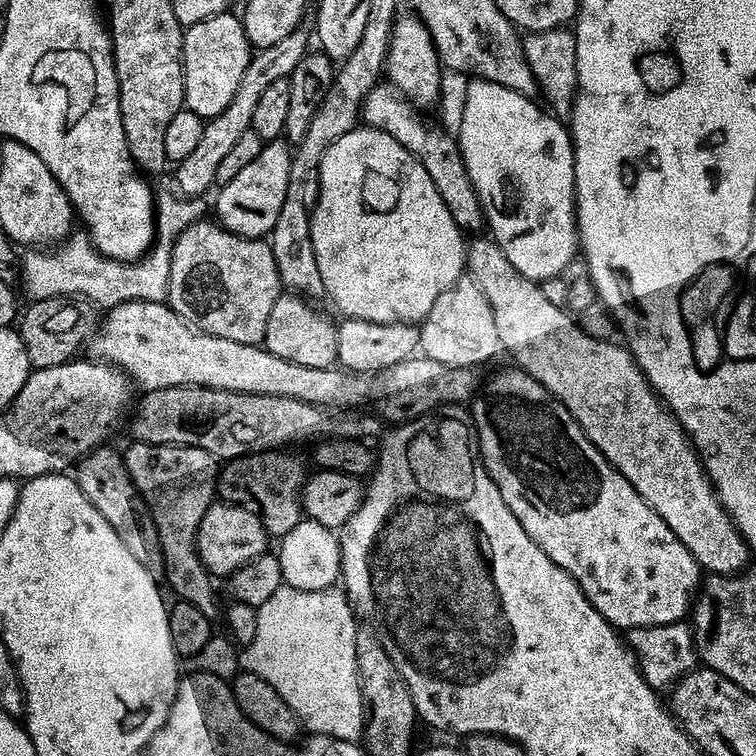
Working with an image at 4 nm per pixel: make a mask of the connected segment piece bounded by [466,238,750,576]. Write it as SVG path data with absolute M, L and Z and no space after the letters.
M491 238L476 240L473 244L471 241L467 245L466 272L467 275L472 277L474 282L478 282L482 294L486 294L486 302L490 302L490 310L494 310L494 327L498 329L501 349L505 353L508 351L516 359L513 360L515 367L521 368L523 372L533 376L550 395L562 402L562 406L566 406L566 410L570 410L570 414L576 419L578 426L586 434L589 442L624 475L626 482L630 482L630 486L634 486L636 493L658 513L662 518L662 522L666 522L666 526L670 526L670 530L674 530L678 542L682 542L682 546L686 546L686 550L690 550L690 554L696 560L696 563L700 565L701 569L713 576L735 576L749 567L750 560L748 559L750 559L750 553L748 544L741 538L740 531L736 529L732 519L730 519L720 504L720 500L716 496L716 489L708 481L708 475L704 472L704 466L700 463L700 458L696 454L696 449L692 446L692 441L685 434L683 426L676 421L675 416L664 407L660 397L656 395L656 391L649 386L648 379L642 374L640 367L636 365L636 359L628 351L627 347L620 342L598 342L598 338L590 338L590 334L582 334L582 330L576 325L575 319L564 308L554 306L554 302L548 301L542 295L542 290L537 281L526 278L522 274L518 274L518 270L514 270L514 265L510 263L510 258L506 258L506 254L502 254L502 250L496 245L496 241Z

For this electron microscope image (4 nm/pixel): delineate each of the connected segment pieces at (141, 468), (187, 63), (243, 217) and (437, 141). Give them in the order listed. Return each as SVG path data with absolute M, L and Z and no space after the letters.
M129 443L128 449L123 449L124 465L138 490L138 494L146 502L150 514L154 518L154 526L158 526L158 542L162 546L164 559L164 580L172 587L172 592L183 603L198 606L210 618L215 617L216 592L212 589L213 577L202 566L196 549L198 526L202 522L202 514L214 503L218 492L218 461L216 457L206 454L201 448L191 448L181 444L141 444Z
M231 11L184 28L184 108L205 118L222 114L238 91L254 49L244 33L244 22Z
M283 138L267 141L254 162L234 174L228 184L219 185L215 219L221 226L251 240L267 237L274 222L278 222L278 214L282 214L282 202L286 202L286 185L290 182L293 155L289 141Z
M381 82L375 88L370 90L370 94L366 94L364 106L362 109L362 120L367 127L377 128L386 134L390 134L390 138L394 138L394 142L402 142L402 146L406 146L406 150L410 150L410 154L414 154L414 158L418 158L418 162L422 162L422 166L426 170L426 174L430 174L430 182L434 182L434 186L438 190L438 194L442 194L442 202L446 202L446 210L450 210L450 218L454 218L456 225L465 233L471 234L479 228L485 227L484 207L480 205L478 194L474 190L474 182L470 182L470 174L464 165L464 159L460 153L460 145L455 135L447 136L440 128L435 128L428 120L423 120L421 109L404 99L391 84Z

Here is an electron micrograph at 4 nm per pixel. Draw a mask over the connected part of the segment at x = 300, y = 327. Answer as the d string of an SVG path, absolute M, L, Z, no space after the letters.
M282 294L270 309L270 318L266 318L266 334L263 347L286 362L298 362L298 366L318 366L331 368L337 363L338 334L337 325L331 324L316 308L311 308L305 297L295 294Z

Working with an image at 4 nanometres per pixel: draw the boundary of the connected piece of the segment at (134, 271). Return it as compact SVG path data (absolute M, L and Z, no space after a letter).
M171 187L168 188L155 189L156 235L152 247L139 260L123 264L119 260L106 258L97 248L90 246L90 241L84 234L80 234L74 244L64 242L51 250L29 251L29 256L22 260L22 280L24 276L24 288L29 292L29 297L32 300L45 300L55 296L74 296L89 300L100 310L131 300L167 301L174 242L180 237L182 230L206 216L203 199L182 196Z

